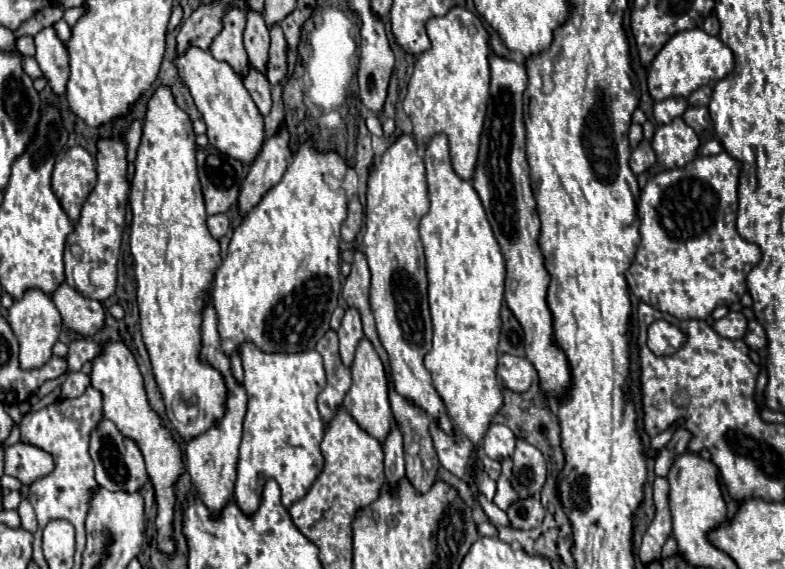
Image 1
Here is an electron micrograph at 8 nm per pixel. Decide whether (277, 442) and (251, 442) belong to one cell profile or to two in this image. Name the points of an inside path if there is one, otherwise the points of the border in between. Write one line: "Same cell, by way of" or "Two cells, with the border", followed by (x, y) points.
Same cell, by way of (274, 435)

